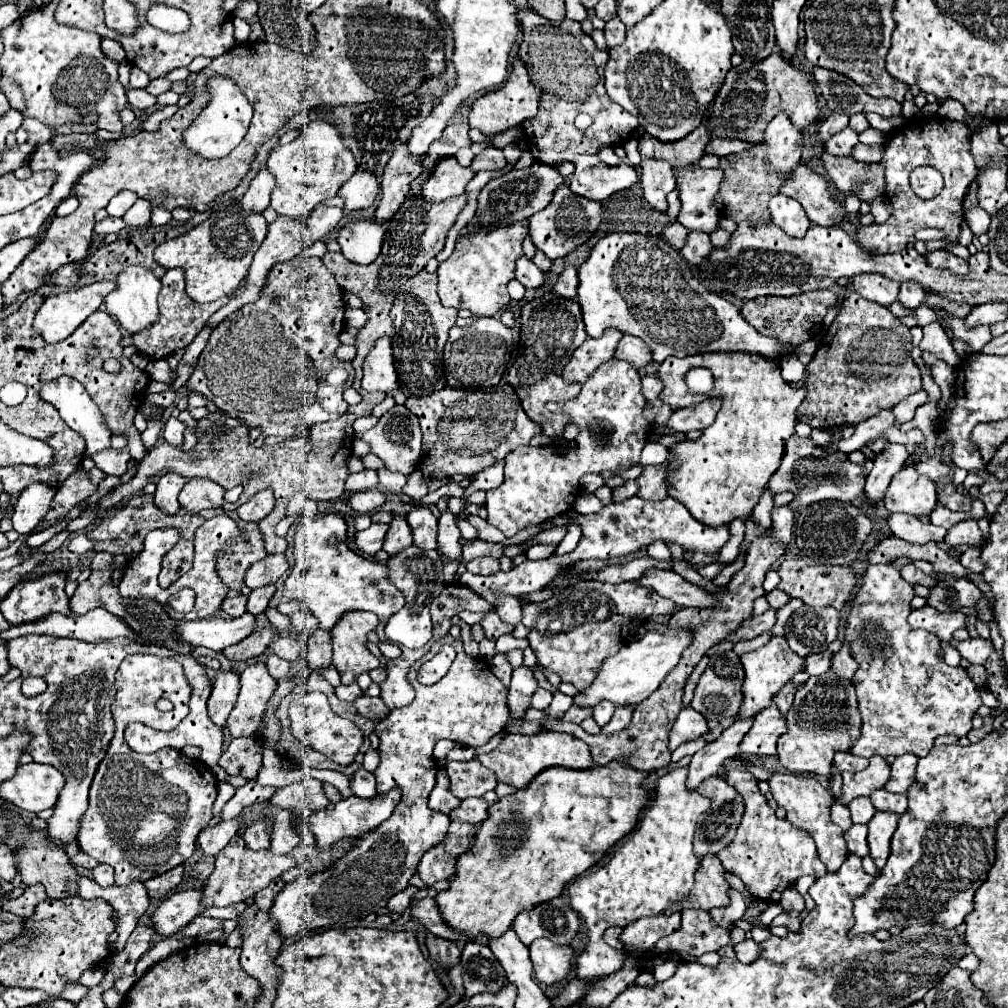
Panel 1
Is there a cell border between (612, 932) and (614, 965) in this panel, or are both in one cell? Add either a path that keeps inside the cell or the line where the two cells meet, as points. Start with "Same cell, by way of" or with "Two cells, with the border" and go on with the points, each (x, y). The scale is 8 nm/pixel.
Two cells, with the border (623, 928), (609, 927), (609, 929), (607, 929), (604, 932), (603, 939), (605, 940), (605, 943), (613, 947), (613, 949), (625, 949)

